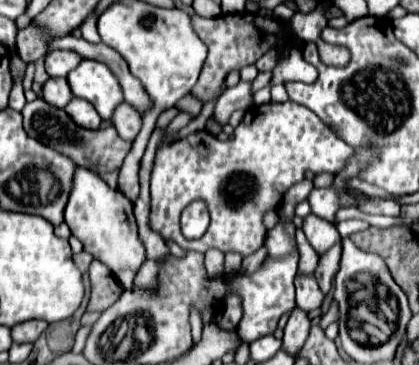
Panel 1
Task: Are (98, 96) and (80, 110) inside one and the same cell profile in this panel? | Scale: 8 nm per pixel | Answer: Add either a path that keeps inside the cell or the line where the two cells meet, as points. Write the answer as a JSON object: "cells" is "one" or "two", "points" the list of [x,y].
{"cells":"two","points":[[74,97],[79,97],[92,103],[98,115],[103,119],[104,124]]}

